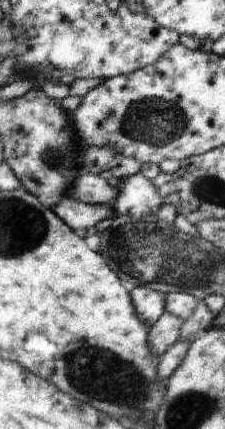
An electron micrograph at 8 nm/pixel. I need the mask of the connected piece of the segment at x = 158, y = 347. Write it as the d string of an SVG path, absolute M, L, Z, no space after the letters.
M164 311L164 314L149 328L149 347L160 358L180 338L180 328L185 320Z

